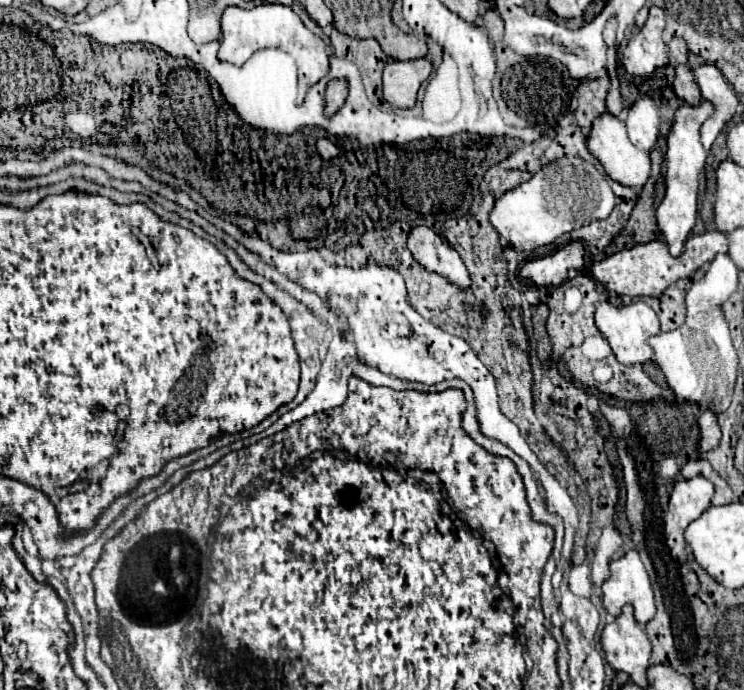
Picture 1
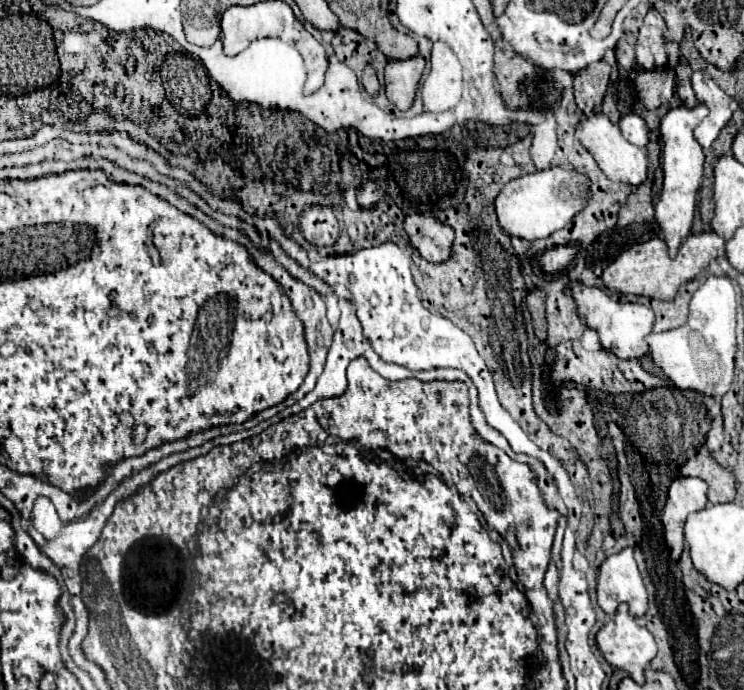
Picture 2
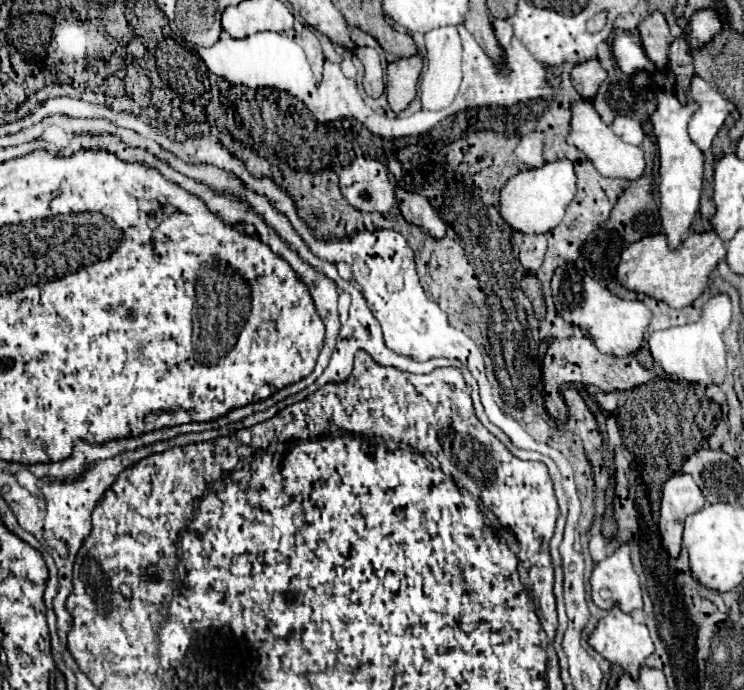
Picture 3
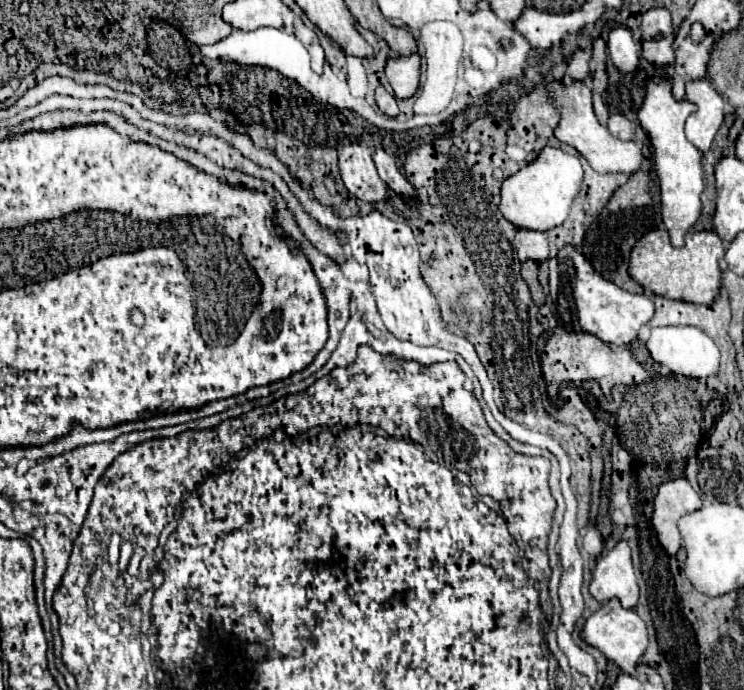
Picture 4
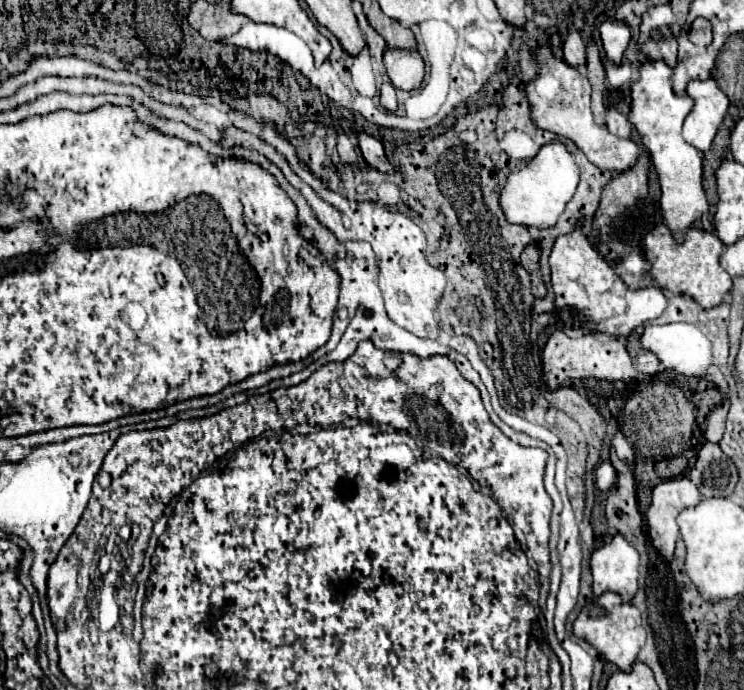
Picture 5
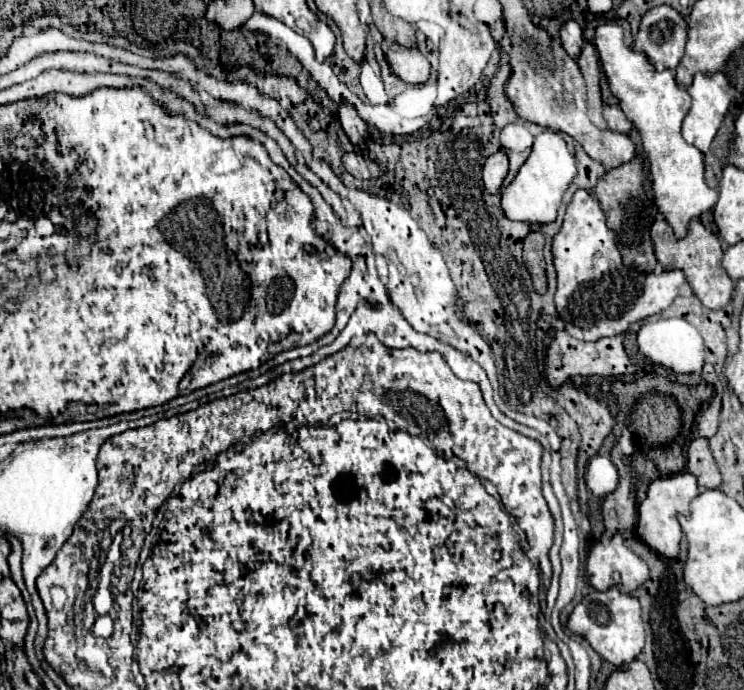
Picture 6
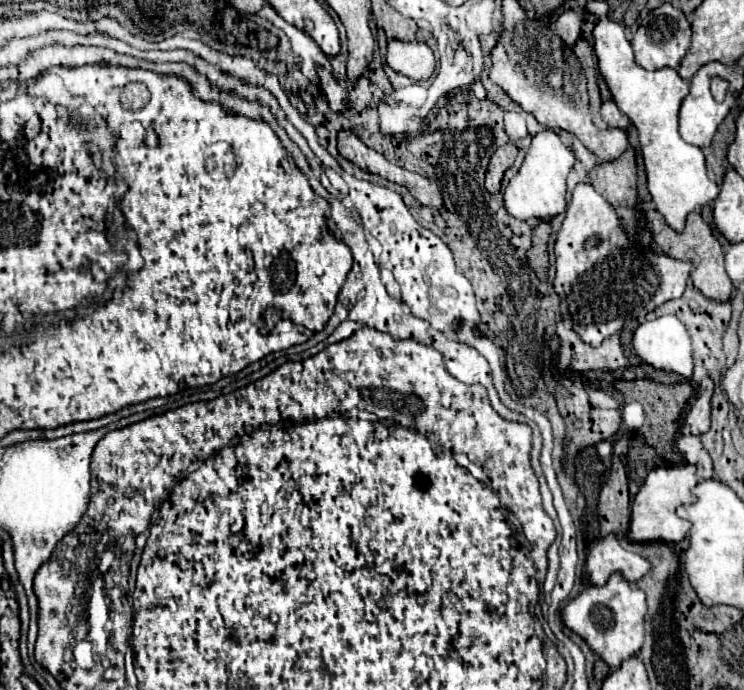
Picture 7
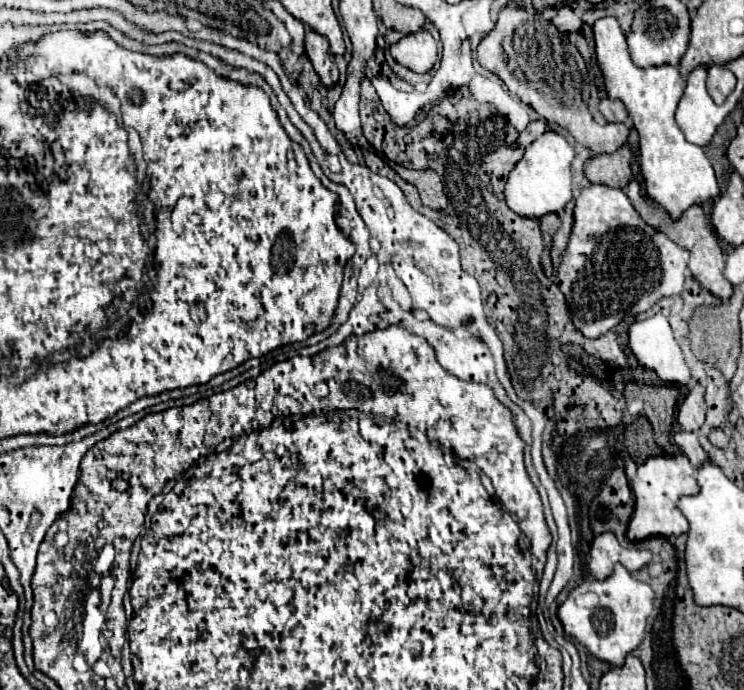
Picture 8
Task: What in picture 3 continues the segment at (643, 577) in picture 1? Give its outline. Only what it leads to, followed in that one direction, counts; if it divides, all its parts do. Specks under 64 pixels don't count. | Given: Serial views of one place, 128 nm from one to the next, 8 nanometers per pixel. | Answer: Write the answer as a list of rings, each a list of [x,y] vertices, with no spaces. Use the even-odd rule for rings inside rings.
[[[622,544],[612,556],[594,566],[590,586],[592,600],[602,610],[610,610],[616,604],[620,604],[622,612],[642,608],[642,588],[630,562],[628,544]]]

